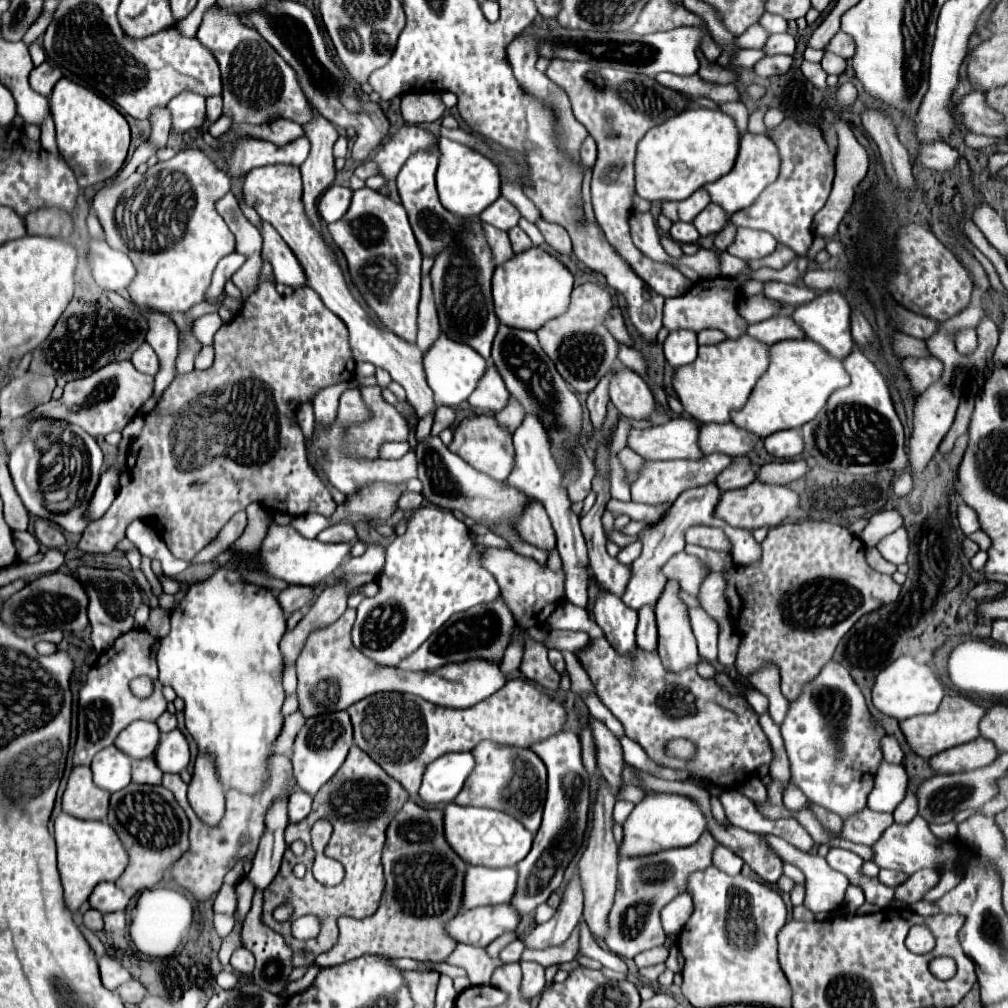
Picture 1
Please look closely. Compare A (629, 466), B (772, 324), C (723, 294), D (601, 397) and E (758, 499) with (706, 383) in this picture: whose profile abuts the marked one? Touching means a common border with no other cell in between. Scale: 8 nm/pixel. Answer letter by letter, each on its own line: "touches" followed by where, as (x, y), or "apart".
A: apart
B: touches (757, 339)
C: touches (737, 337)
D: apart
E: apart

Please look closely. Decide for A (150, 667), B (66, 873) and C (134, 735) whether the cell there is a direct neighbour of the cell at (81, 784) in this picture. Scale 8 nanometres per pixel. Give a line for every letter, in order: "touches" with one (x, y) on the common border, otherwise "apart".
A: touches (81, 764)
B: touches (83, 819)
C: apart

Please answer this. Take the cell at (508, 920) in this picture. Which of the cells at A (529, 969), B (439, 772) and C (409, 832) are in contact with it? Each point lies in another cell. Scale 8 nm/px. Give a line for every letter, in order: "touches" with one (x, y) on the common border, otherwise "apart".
A: apart
B: apart
C: touches (448, 932)

